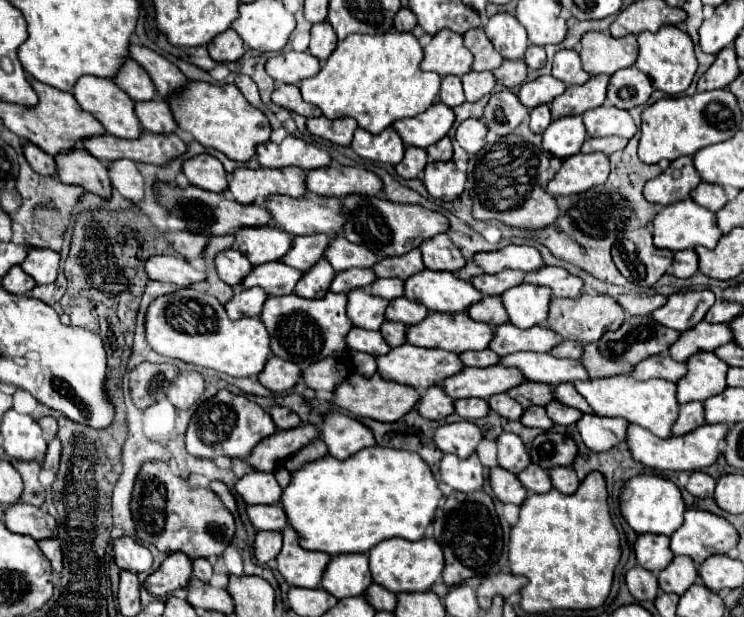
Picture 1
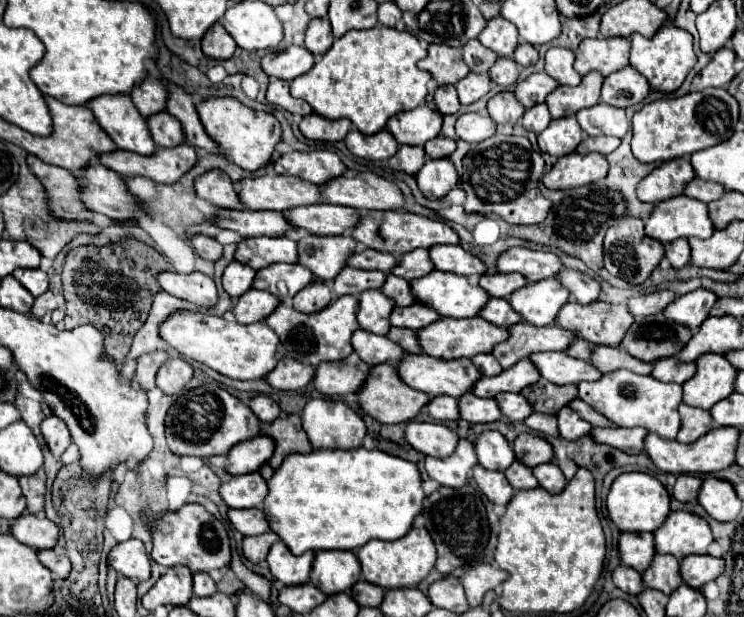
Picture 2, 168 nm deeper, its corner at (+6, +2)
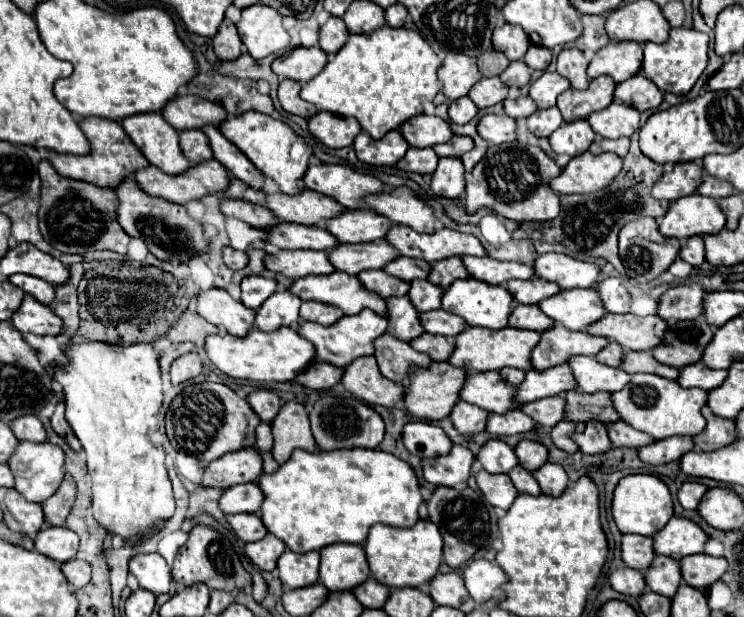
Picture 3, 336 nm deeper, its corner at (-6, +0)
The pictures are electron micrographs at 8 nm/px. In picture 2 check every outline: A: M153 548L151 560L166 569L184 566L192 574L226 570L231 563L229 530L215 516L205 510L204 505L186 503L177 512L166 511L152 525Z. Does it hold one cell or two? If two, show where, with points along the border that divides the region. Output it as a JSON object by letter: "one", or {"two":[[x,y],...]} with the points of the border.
{"A":"one"}

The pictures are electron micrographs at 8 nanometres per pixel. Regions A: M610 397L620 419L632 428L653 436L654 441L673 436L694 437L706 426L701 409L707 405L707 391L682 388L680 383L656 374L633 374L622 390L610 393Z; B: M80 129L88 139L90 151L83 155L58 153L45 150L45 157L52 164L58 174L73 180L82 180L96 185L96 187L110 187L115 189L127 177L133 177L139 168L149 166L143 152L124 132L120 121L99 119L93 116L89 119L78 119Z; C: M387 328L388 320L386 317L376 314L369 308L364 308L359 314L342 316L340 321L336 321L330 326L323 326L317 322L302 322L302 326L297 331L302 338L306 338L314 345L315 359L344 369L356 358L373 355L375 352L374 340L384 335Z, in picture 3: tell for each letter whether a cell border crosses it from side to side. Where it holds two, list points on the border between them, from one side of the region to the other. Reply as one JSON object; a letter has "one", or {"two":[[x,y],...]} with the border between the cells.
{"A":"one","B":"one","C":"one"}

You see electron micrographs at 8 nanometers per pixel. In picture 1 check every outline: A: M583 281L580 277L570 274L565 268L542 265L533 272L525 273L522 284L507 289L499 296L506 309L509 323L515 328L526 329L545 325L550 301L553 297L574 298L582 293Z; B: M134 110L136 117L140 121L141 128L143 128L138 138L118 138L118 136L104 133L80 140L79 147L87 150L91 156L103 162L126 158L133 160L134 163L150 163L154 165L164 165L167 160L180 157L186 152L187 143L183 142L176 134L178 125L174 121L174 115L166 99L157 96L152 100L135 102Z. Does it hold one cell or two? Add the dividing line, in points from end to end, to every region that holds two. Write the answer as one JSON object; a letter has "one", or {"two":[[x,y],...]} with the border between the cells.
{"A":{"two":[[523,283],[545,285],[553,296]]},"B":{"two":[[143,129],[155,133],[176,131]]}}

